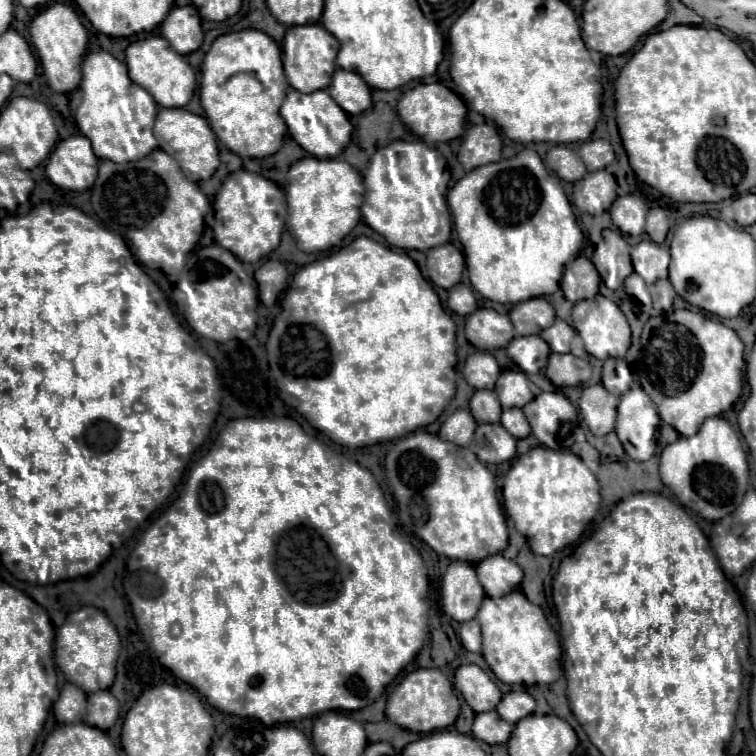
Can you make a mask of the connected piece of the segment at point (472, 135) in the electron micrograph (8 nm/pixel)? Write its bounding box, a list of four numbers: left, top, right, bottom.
[458,124,502,170]

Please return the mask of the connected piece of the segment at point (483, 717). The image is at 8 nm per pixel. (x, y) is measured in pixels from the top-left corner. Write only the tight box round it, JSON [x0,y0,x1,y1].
[472,712,512,744]

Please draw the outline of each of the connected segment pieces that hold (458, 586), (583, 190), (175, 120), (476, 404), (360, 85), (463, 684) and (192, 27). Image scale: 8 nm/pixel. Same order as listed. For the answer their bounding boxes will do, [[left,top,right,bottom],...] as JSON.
[[442,560,484,622],[572,170,618,214],[154,108,220,182],[470,390,500,424],[328,70,372,114],[454,664,502,712],[162,6,202,54]]

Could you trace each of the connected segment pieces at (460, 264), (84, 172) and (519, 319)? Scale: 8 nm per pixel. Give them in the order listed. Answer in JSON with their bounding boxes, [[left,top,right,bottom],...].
[[426,244,464,288],[46,136,98,192],[510,298,556,336]]

